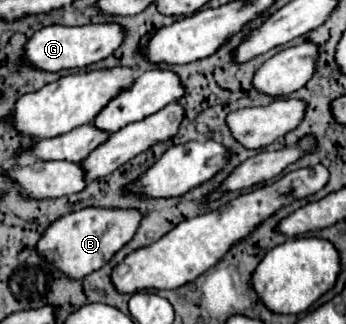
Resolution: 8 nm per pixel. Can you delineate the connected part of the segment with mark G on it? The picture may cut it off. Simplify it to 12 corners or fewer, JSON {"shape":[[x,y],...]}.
{"shape":[[119,24],[47,26],[23,46],[45,72],[85,68],[121,46]]}

